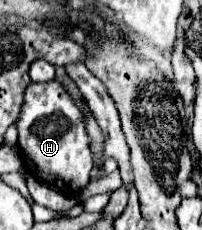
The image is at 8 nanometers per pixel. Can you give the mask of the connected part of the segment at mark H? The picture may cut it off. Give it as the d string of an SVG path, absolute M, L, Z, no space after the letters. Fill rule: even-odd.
M57 81L31 83L23 93L23 107L17 119L17 145L27 167L45 183L53 183L65 195L79 195L89 183L93 157L89 151L89 137L85 133L83 113L73 103L69 93Z

